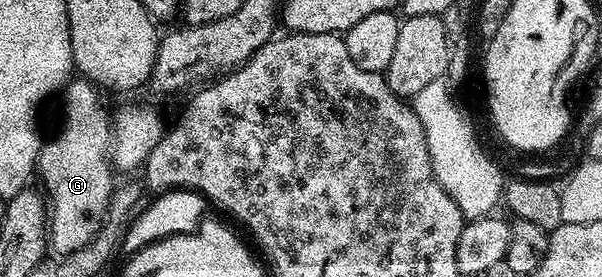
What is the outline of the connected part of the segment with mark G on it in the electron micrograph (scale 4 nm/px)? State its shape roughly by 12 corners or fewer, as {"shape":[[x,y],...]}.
{"shape":[[76,76],[41,145],[48,244],[91,242],[112,201],[110,110]]}

